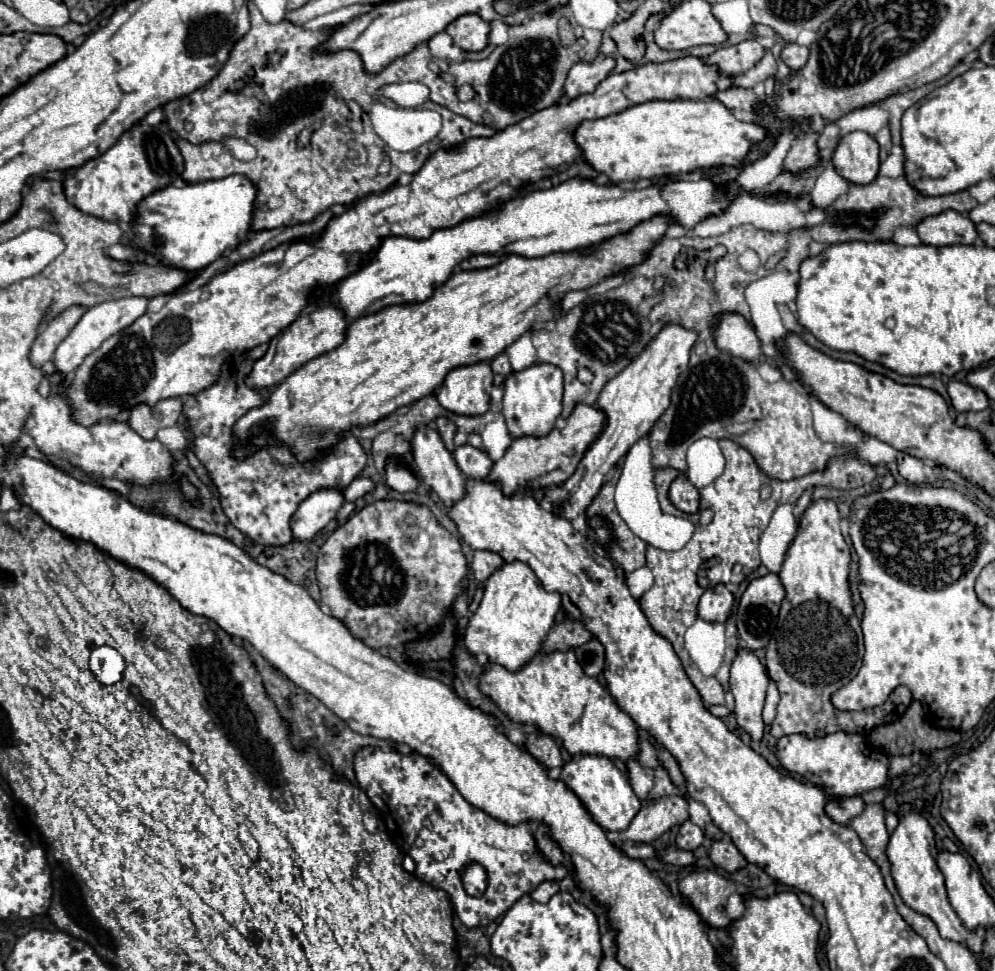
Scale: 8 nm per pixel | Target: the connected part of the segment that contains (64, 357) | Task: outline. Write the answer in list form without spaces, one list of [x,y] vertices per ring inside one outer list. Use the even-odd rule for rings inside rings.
[[[130,296],[130,298],[120,298],[120,300],[108,300],[102,304],[96,304],[92,308],[88,308],[84,312],[84,316],[80,318],[80,322],[70,330],[70,334],[62,340],[62,344],[56,348],[54,354],[54,366],[60,374],[70,374],[72,370],[76,370],[82,360],[92,354],[96,348],[100,348],[100,344],[108,338],[114,336],[116,332],[128,328],[128,324],[132,324],[136,318],[140,318],[146,312],[150,298],[144,296]]]

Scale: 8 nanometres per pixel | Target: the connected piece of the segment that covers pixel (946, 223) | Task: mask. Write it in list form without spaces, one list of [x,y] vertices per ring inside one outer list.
[[[946,210],[936,216],[924,218],[916,226],[916,234],[922,244],[928,246],[952,246],[952,244],[974,244],[978,232],[974,222],[956,210]]]

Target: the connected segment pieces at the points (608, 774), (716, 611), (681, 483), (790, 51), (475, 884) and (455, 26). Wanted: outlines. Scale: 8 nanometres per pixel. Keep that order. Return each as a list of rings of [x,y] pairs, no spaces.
[[[576,756],[568,764],[562,766],[560,780],[580,798],[584,808],[590,812],[594,822],[598,822],[604,830],[626,830],[630,820],[640,810],[640,800],[634,794],[624,770],[606,756]]]
[[[716,584],[714,588],[706,590],[698,604],[698,614],[702,620],[708,622],[726,622],[732,614],[734,596],[724,584]]]
[[[680,474],[680,476],[672,482],[670,490],[672,490],[672,498],[670,498],[672,504],[674,504],[676,508],[680,508],[682,512],[686,512],[686,514],[696,514],[696,512],[700,510],[700,492],[698,492],[698,488],[688,480],[686,474]]]
[[[788,42],[780,54],[780,58],[784,60],[784,64],[792,70],[792,72],[798,72],[806,60],[808,60],[808,48],[806,46],[800,46],[796,42]]]
[[[470,862],[464,872],[462,872],[462,884],[464,884],[464,890],[470,894],[470,896],[480,896],[486,892],[486,886],[488,886],[488,874],[484,872],[484,868],[476,862]]]
[[[464,14],[454,20],[446,32],[454,38],[454,44],[466,52],[480,52],[488,46],[490,24],[476,14]]]

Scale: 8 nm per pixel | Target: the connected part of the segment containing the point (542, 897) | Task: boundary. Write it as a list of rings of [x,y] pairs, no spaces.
[[[544,880],[542,884],[538,884],[532,892],[530,892],[530,896],[536,900],[536,902],[542,902],[542,904],[546,904],[556,892],[558,892],[560,888],[558,888],[558,882],[552,882],[552,880]]]

